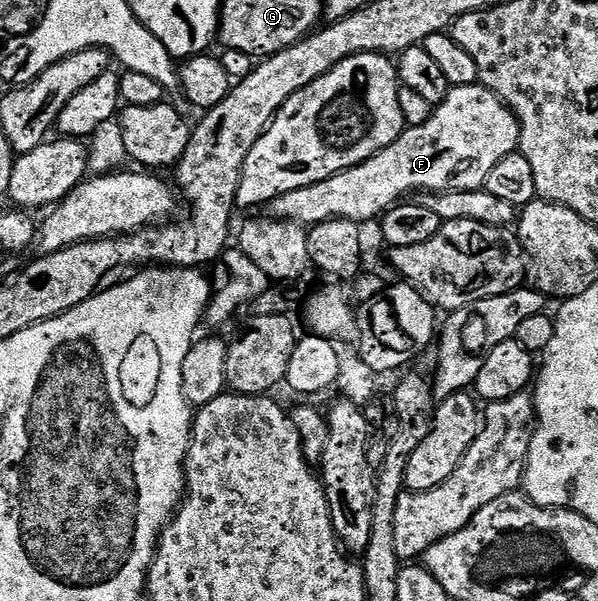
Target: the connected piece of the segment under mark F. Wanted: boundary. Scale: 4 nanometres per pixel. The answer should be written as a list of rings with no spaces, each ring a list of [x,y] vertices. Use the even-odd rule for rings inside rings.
[[[473,85],[452,87],[448,96],[435,104],[430,121],[426,125],[408,127],[386,149],[357,167],[346,169],[326,181],[318,181],[306,189],[294,189],[282,197],[272,200],[271,214],[277,219],[290,219],[301,225],[325,223],[327,219],[354,219],[365,221],[383,216],[390,207],[395,207],[411,191],[432,191],[428,193],[447,193],[449,191],[478,191],[483,188],[490,169],[502,161],[502,157],[513,154],[520,146],[520,126],[516,114],[490,90],[489,87]]]

